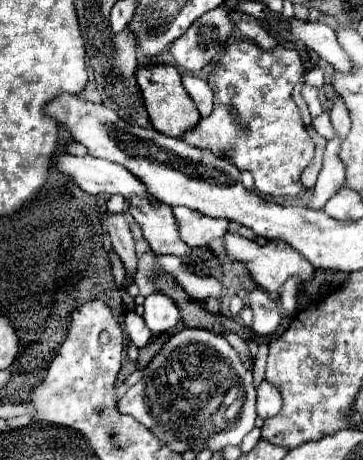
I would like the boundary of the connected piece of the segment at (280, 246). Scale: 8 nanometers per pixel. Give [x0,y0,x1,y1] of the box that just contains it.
[224,233,314,315]

